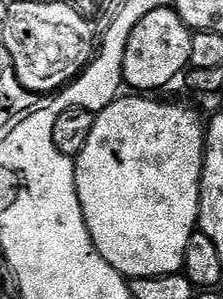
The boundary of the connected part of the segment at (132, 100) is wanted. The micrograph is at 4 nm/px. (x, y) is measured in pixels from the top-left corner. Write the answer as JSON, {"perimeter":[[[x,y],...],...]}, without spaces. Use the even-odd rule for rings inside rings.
{"perimeter":[[[122,94],[94,117],[92,134],[88,134],[88,142],[84,142],[84,150],[74,160],[74,177],[76,190],[80,198],[80,206],[84,214],[84,222],[88,226],[88,234],[100,253],[112,267],[122,276],[167,276],[173,272],[182,272],[184,250],[188,246],[188,238],[196,230],[198,222],[198,203],[200,202],[200,182],[202,181],[202,153],[206,151],[206,129],[204,120],[198,117],[194,108],[186,104],[165,104],[162,98],[151,98],[146,94]]]}

